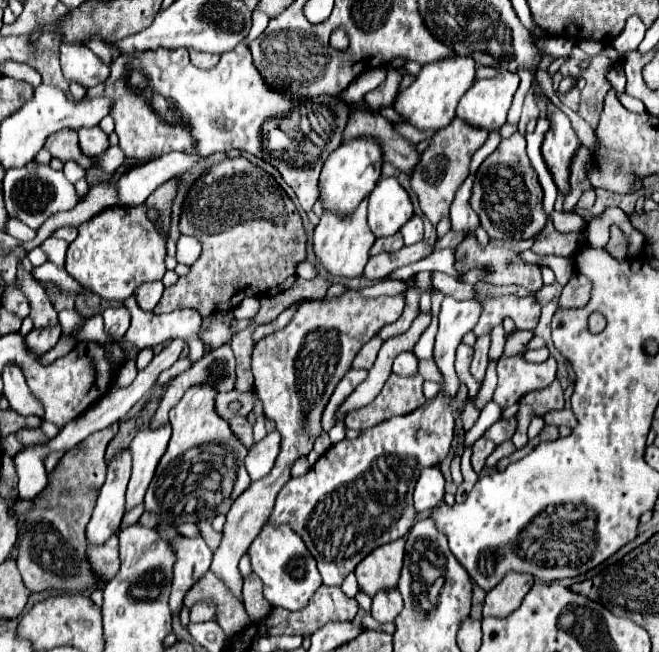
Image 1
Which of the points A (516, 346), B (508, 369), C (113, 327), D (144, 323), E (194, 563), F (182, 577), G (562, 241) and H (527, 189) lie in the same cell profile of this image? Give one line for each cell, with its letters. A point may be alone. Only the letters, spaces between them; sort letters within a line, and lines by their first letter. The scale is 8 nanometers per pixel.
A
B
C
D
E F
G
H

